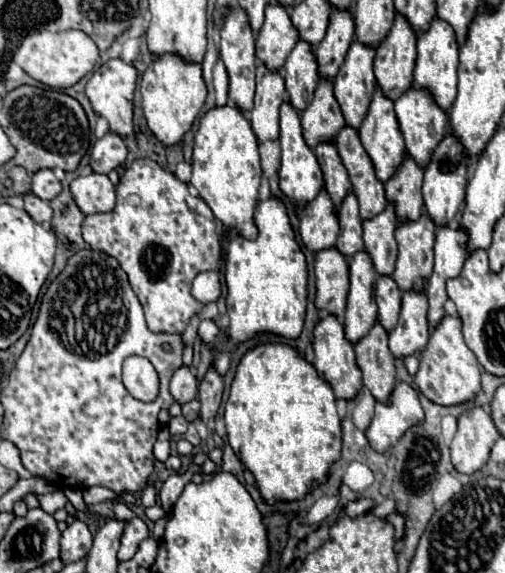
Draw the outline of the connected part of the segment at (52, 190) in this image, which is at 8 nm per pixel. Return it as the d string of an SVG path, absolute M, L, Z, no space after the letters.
M41 169L33 175L31 191L43 201L51 201L53 197L57 197L61 193L61 183L55 179L51 169Z

